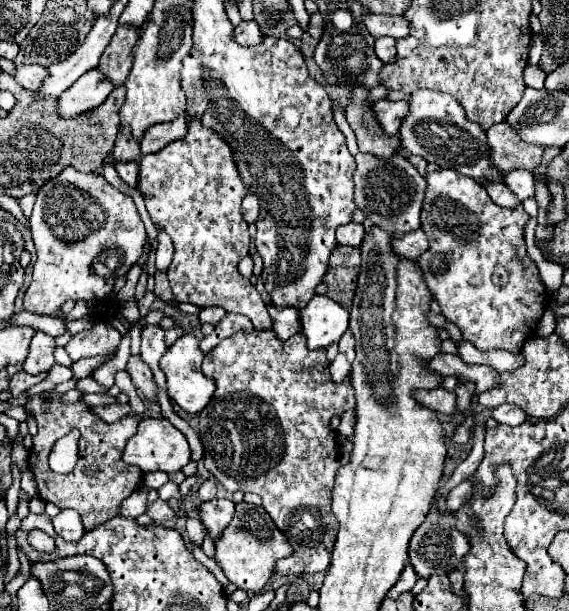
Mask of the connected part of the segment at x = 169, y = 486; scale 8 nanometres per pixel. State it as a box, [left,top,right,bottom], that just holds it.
[158,481,183,505]

